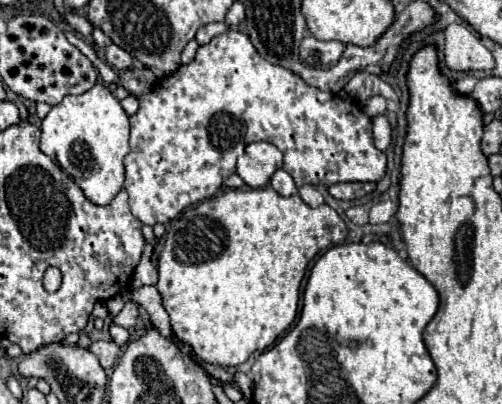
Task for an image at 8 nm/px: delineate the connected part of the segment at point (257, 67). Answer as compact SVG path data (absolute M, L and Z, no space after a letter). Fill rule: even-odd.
M226 30L224 34L212 38L210 44L200 46L198 52L196 52L196 58L190 64L180 66L172 76L160 80L152 92L142 94L138 100L140 100L140 110L130 118L130 154L124 160L124 168L126 168L124 188L126 188L128 196L130 196L130 210L142 224L150 224L150 226L154 226L158 222L166 224L172 218L176 218L186 206L202 202L202 200L214 196L216 190L222 186L222 182L230 174L236 172L236 158L244 152L244 148L250 142L256 142L256 140L272 142L282 150L282 154L284 154L284 170L296 180L298 188L306 186L306 184L332 186L332 184L338 184L338 182L378 182L386 174L386 154L380 152L374 146L372 118L362 112L362 106L354 98L342 98L342 96L338 96L334 92L324 92L320 88L312 88L310 84L304 84L302 76L296 76L294 72L288 72L288 68L280 68L278 64L268 64L268 60L264 60L256 52L256 48L250 42L248 34L238 32L238 30Z

